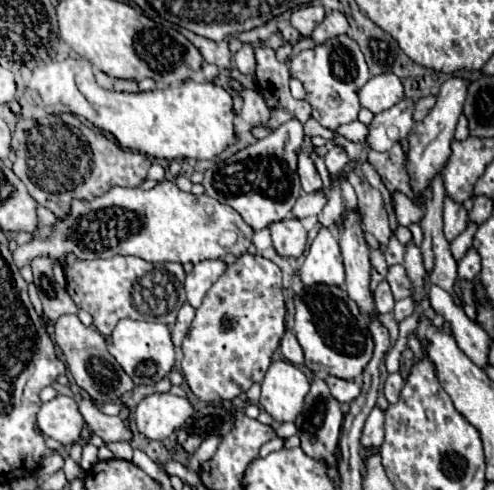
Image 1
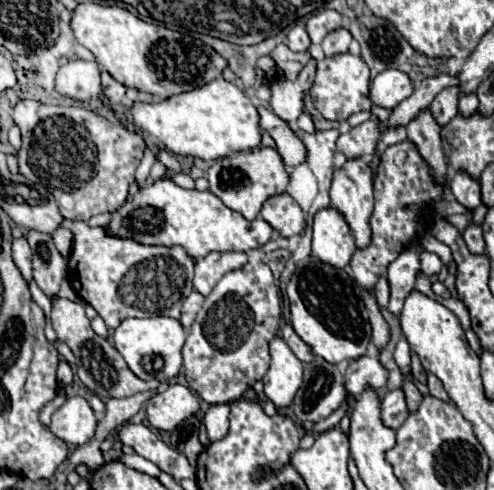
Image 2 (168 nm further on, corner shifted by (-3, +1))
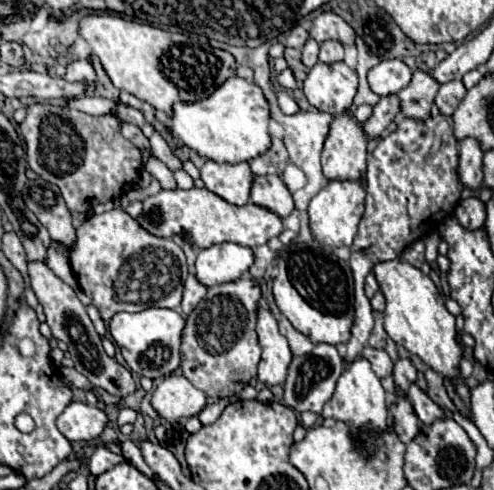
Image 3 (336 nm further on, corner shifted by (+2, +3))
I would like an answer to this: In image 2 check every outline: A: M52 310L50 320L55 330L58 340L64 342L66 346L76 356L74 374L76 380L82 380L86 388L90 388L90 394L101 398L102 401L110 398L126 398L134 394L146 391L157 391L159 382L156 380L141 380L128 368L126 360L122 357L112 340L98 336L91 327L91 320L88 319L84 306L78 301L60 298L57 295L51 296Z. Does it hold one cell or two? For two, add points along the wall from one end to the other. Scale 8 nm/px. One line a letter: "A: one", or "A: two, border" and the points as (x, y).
A: one

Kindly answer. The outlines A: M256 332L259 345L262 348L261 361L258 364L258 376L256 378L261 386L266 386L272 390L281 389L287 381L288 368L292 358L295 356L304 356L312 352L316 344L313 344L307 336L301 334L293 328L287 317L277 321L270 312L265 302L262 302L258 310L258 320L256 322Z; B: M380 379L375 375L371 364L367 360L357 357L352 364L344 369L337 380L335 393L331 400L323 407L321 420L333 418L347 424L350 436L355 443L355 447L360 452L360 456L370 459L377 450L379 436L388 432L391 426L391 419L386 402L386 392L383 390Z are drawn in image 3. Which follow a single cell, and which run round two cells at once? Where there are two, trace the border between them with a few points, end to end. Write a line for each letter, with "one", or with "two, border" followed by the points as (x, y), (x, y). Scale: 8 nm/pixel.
A: two, border (278, 321), (278, 331), (286, 339), (294, 356)
B: one

